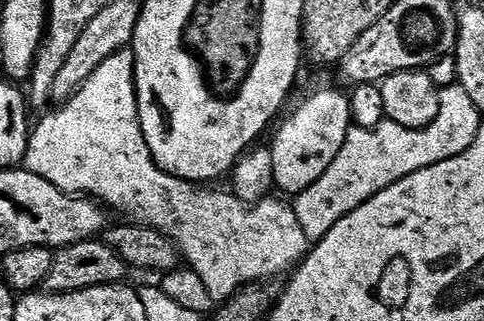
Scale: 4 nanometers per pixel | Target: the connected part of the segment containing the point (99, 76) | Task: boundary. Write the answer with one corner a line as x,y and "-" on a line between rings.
130,48
117,51
113,55
109,55
109,59
105,59
105,63
101,63
101,67
97,67
97,71
93,71
93,75
89,75
89,79
84,85
71,96
68,101
62,102
58,106
56,113
51,113
48,117
43,117
32,128
31,139
27,142
27,159
25,168
31,173
36,173
45,178
49,183
53,183
53,187
57,187
62,193
72,195
86,195
100,203
108,210
116,209
119,213
128,213
128,218
134,219
138,224
147,225
150,229
161,231
179,250
182,260
194,270
197,275
205,282
206,290
215,303
228,301
236,291
242,289
244,285
253,285
263,283
266,277
275,277
279,272
292,267
298,266
299,262
307,256
309,252
309,242
305,231
301,231
301,223
297,223
297,215
294,208
290,204
287,205
283,201
271,201
272,199
264,199
254,203
248,203
235,196
234,192
227,193
210,193
210,188
200,187
196,182
183,181
173,174
165,172
157,162
153,159
153,155
149,151
149,147
145,143
145,135
141,131
141,123
139,122
139,104
137,103
137,95
135,94
135,55

